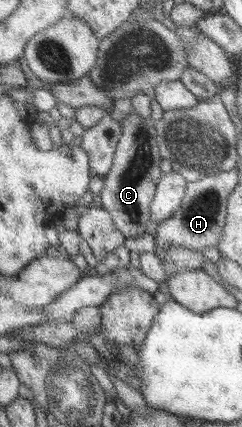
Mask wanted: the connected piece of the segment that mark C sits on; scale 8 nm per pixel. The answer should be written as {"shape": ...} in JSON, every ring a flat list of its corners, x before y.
{"shape":[[133,109,128,117,119,122,121,139,116,145,111,170,104,178,98,205,111,214,113,223,126,238,134,238,145,234,147,223,151,221,151,200,155,196,157,182,162,177,159,167,162,157,155,141,154,121,143,118]]}

